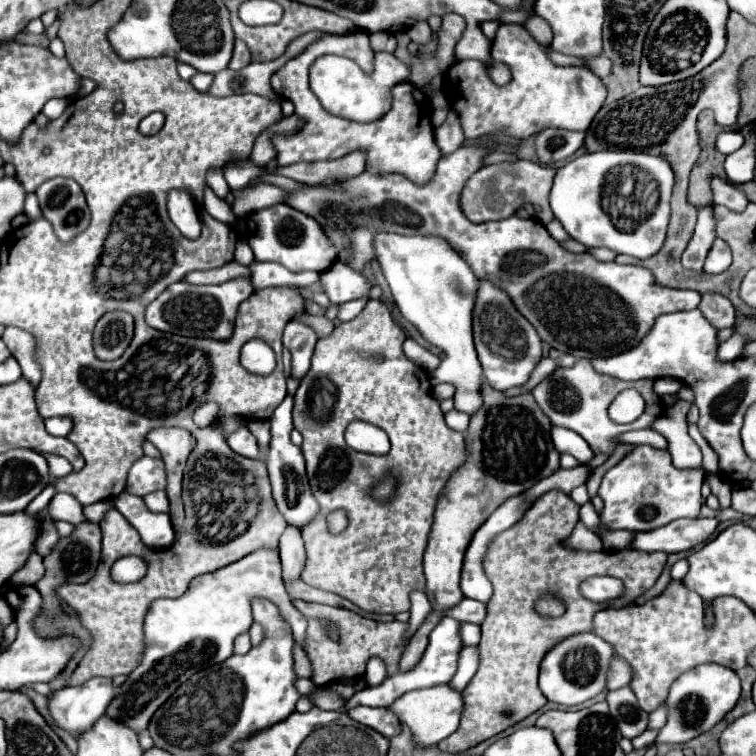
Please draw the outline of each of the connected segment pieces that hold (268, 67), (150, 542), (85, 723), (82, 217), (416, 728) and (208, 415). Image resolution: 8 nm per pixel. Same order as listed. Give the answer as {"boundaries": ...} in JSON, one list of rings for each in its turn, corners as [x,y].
{"boundaries":[[[[308,32],[304,36],[298,36],[288,48],[286,52],[272,60],[272,62],[250,62],[248,66],[244,66],[242,70],[222,70],[214,76],[214,84],[210,86],[210,94],[212,96],[230,96],[230,94],[260,94],[264,98],[270,100],[278,100],[276,92],[270,86],[270,76],[280,70],[290,58],[298,56],[306,46],[310,46],[314,40],[322,38],[322,32]]],[[[122,492],[114,500],[114,508],[138,530],[148,548],[160,550],[170,546],[175,538],[174,526],[168,514],[152,514],[144,508],[144,500]]],[[[92,678],[82,686],[54,690],[48,696],[48,710],[54,722],[72,736],[88,732],[114,696],[112,680]]],[[[52,178],[44,182],[36,196],[44,218],[54,226],[60,242],[72,242],[90,224],[90,210],[82,188],[70,178]]],[[[442,684],[442,686],[434,686],[434,688],[406,692],[390,708],[410,728],[414,742],[420,748],[430,748],[430,746],[436,746],[440,740],[448,738],[458,728],[460,714],[462,714],[462,694],[452,690],[448,684]]],[[[204,404],[194,412],[194,422],[198,426],[212,426],[218,420],[218,406],[216,404]]]]}

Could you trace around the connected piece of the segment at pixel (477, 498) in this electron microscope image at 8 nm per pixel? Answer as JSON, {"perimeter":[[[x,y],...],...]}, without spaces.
{"perimeter":[[[482,384],[482,410],[470,416],[468,430],[464,432],[466,460],[452,472],[444,490],[440,492],[430,540],[424,552],[424,574],[426,574],[426,596],[432,602],[432,614],[424,620],[418,632],[410,638],[402,658],[400,670],[410,670],[414,666],[426,644],[428,634],[442,618],[442,610],[458,604],[464,594],[460,590],[460,568],[464,552],[474,536],[474,532],[488,520],[488,516],[510,496],[522,494],[532,488],[538,480],[550,476],[560,468],[560,454],[554,448],[550,430],[552,424],[546,414],[538,408],[532,394],[522,394],[508,398],[504,392]]]}

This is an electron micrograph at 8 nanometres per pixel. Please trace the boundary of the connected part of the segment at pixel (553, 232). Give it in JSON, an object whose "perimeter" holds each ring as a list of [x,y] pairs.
{"perimeter":[[[558,220],[548,222],[548,224],[546,224],[546,230],[548,230],[548,232],[550,232],[550,236],[552,236],[552,238],[556,238],[558,242],[560,242],[560,240],[568,240],[568,238],[570,238],[570,236],[566,234],[566,230],[562,228],[562,224],[558,224]]]}

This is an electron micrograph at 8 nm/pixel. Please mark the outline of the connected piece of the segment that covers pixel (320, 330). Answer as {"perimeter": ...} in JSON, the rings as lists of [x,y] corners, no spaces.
{"perimeter":[[[298,312],[294,318],[300,320],[302,324],[306,324],[306,326],[310,326],[316,332],[318,338],[324,338],[334,330],[334,324],[326,316],[310,316],[306,312]]]}

